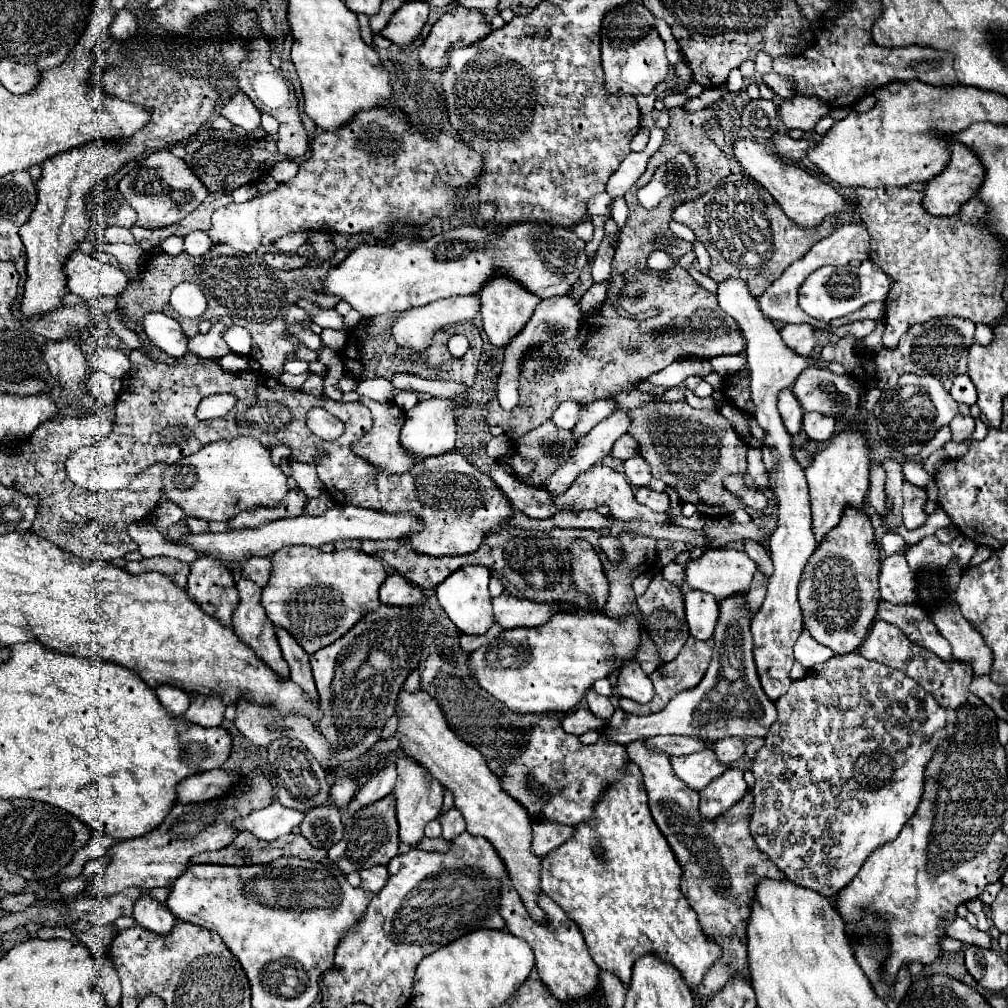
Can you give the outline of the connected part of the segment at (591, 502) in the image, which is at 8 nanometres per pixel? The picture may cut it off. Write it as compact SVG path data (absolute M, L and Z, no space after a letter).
M602 463L592 465L586 473L582 473L582 477L578 475L576 481L564 493L552 495L548 491L548 495L560 511L584 511L584 509L598 509L598 507L606 505L610 509L610 513L620 519L644 519L650 523L666 523L666 513L654 513L648 507L642 507L640 503L636 503L630 483L624 479L624 475Z

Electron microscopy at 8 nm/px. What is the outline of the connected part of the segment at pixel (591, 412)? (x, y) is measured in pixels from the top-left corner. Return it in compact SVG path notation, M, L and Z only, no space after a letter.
M600 399L594 401L590 405L586 405L586 413L582 413L582 421L578 421L578 425L572 429L576 433L576 437L586 435L598 421L602 421L604 417L608 417L610 413L614 413L618 409L618 403L614 399Z

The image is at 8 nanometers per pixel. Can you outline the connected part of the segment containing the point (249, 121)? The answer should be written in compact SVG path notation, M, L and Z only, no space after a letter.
M236 93L226 105L222 105L220 115L246 131L256 131L260 127L260 111L244 93Z

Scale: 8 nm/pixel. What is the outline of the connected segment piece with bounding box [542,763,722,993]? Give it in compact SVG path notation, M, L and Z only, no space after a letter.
M630 763L626 777L618 781L618 785L612 785L610 793L602 797L594 817L586 823L578 823L574 837L542 859L542 891L576 921L592 959L602 971L608 971L624 985L630 985L632 967L638 957L656 955L674 965L694 993L702 983L702 977L722 955L722 947L716 941L710 941L702 931L696 911L680 891L680 875L682 869L678 859L650 815L642 773L636 763Z

